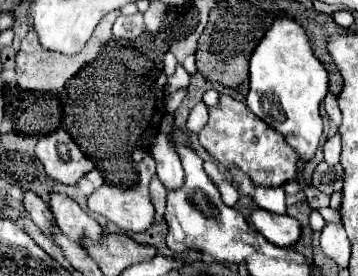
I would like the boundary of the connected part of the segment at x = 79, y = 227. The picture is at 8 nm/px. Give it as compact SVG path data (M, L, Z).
M54 192L54 194L50 194L48 204L50 204L54 220L60 226L62 234L68 236L70 240L80 244L82 238L88 238L94 242L98 242L102 238L102 234L104 234L102 226L94 218L90 218L72 198Z

